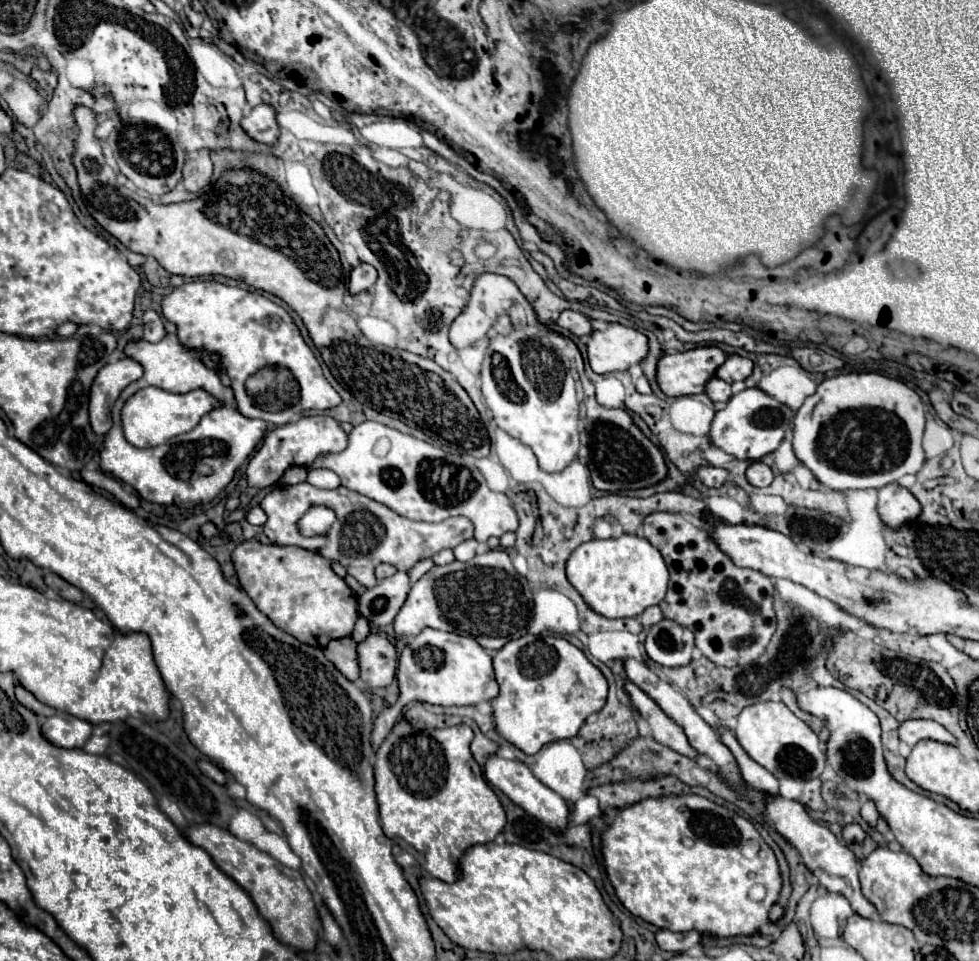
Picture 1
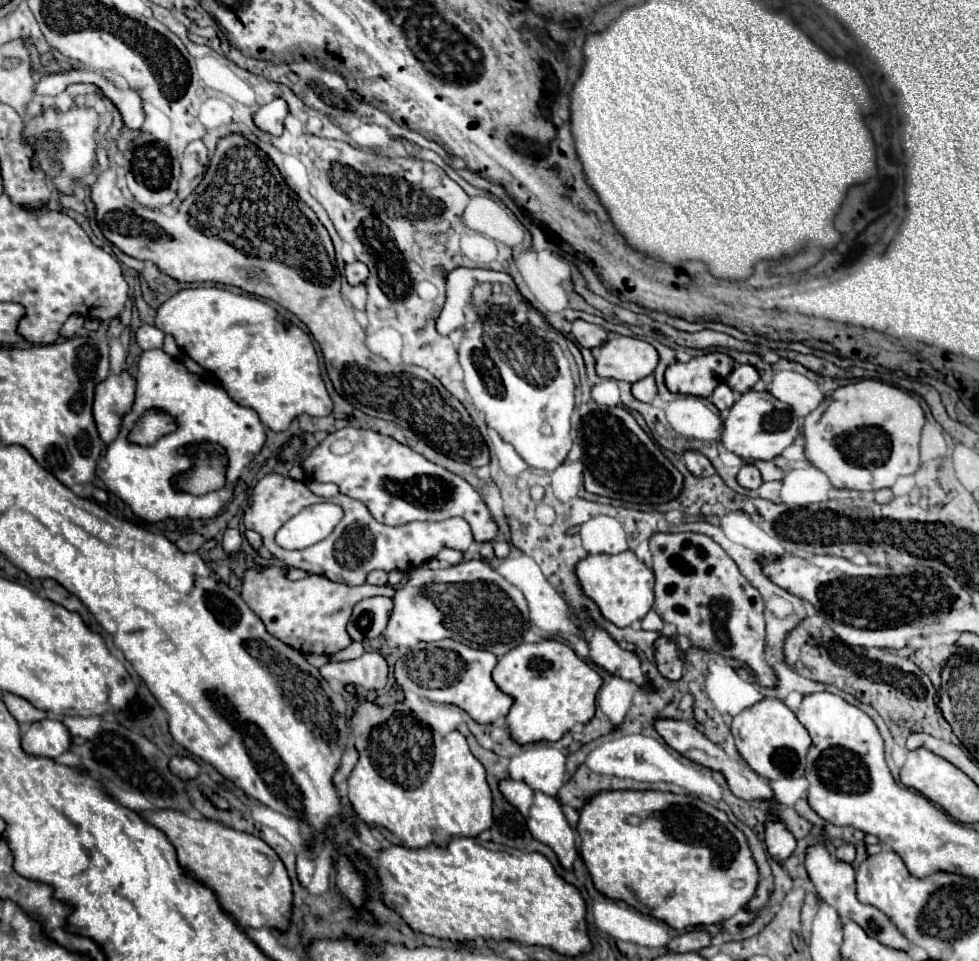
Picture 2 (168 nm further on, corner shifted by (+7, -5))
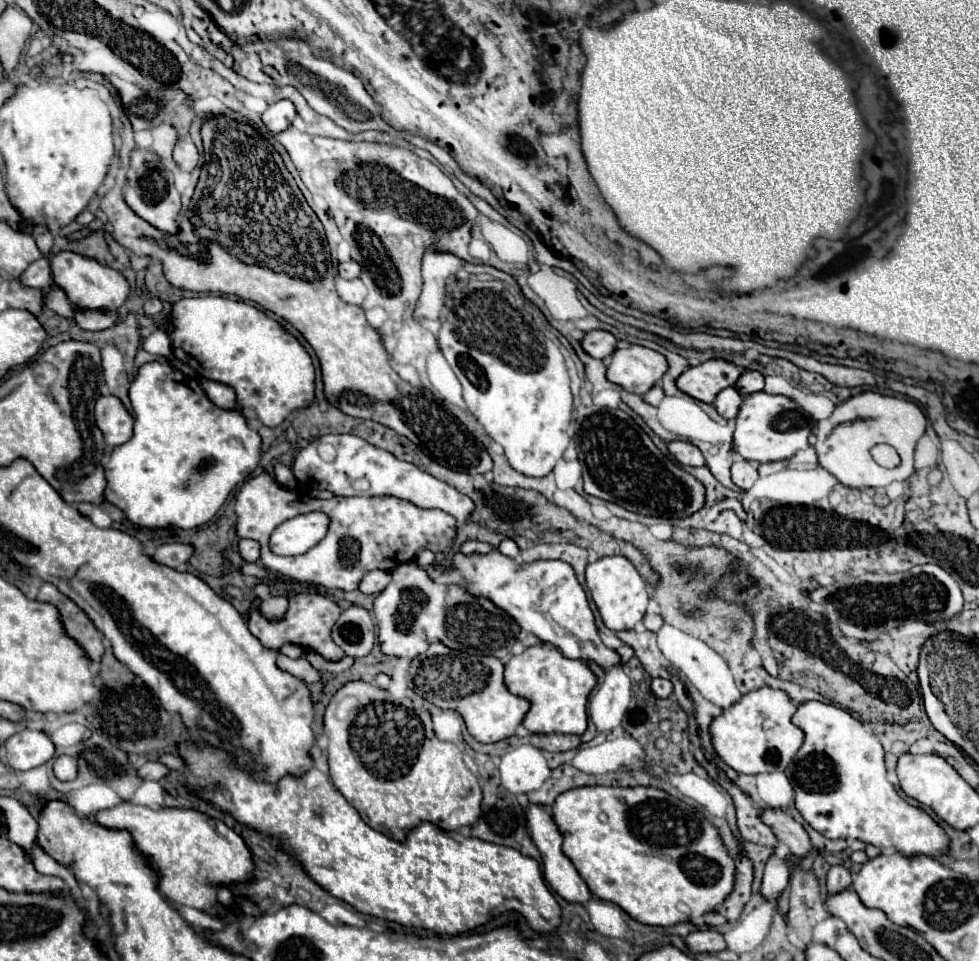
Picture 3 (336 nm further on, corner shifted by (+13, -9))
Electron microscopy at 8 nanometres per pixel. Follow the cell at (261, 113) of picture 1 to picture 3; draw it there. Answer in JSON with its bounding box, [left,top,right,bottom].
[263,100,297,132]

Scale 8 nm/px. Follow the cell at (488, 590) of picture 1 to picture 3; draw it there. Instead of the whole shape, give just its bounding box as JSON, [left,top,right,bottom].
[373,562,521,658]

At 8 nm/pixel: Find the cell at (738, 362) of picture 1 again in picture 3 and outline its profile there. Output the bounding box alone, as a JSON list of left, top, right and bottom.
[735,370,765,396]

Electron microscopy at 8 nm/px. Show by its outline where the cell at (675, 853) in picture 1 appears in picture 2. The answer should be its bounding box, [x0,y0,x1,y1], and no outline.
[579,790,759,930]

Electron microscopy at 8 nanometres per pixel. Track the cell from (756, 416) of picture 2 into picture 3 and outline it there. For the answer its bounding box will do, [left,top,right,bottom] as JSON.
[733,392,813,462]

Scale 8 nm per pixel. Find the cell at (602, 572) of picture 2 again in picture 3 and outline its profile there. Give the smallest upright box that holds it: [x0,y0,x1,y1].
[587,556,649,630]

